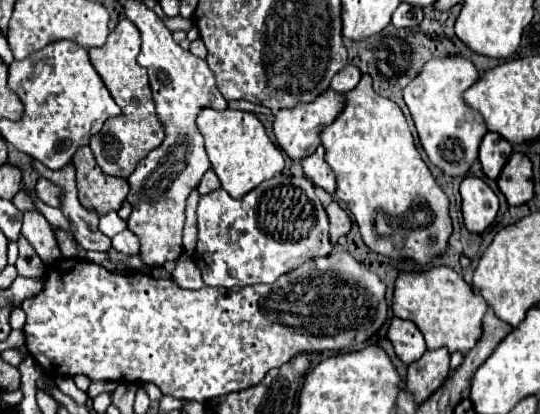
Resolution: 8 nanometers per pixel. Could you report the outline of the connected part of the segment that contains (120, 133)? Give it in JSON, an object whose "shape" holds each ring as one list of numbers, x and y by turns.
{"shape":[[122,19,116,29,108,35,106,43,100,49,90,49,90,61,116,105,122,109,120,117,104,123,102,131,90,139,90,149,96,157,96,163,106,175,128,179,136,165,164,141,164,127,156,113,156,103,152,99,148,75,144,67,138,65,136,57,140,53,140,31,128,19]]}

